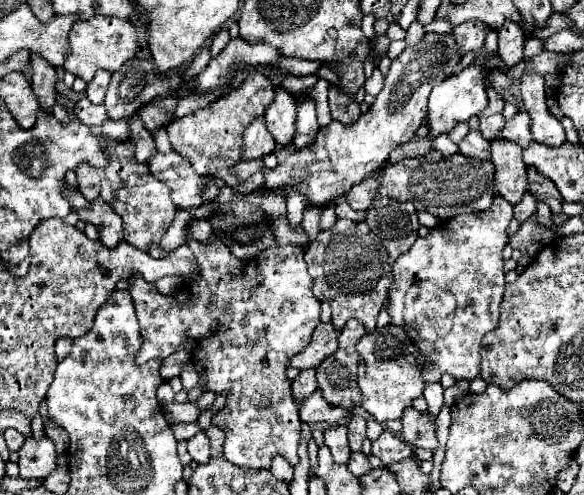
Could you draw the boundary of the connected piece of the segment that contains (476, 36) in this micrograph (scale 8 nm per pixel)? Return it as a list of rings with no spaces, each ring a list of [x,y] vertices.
[[[466,20],[454,28],[456,42],[460,46],[462,54],[468,54],[472,50],[478,50],[484,46],[484,38],[488,32],[488,24],[480,20]]]

